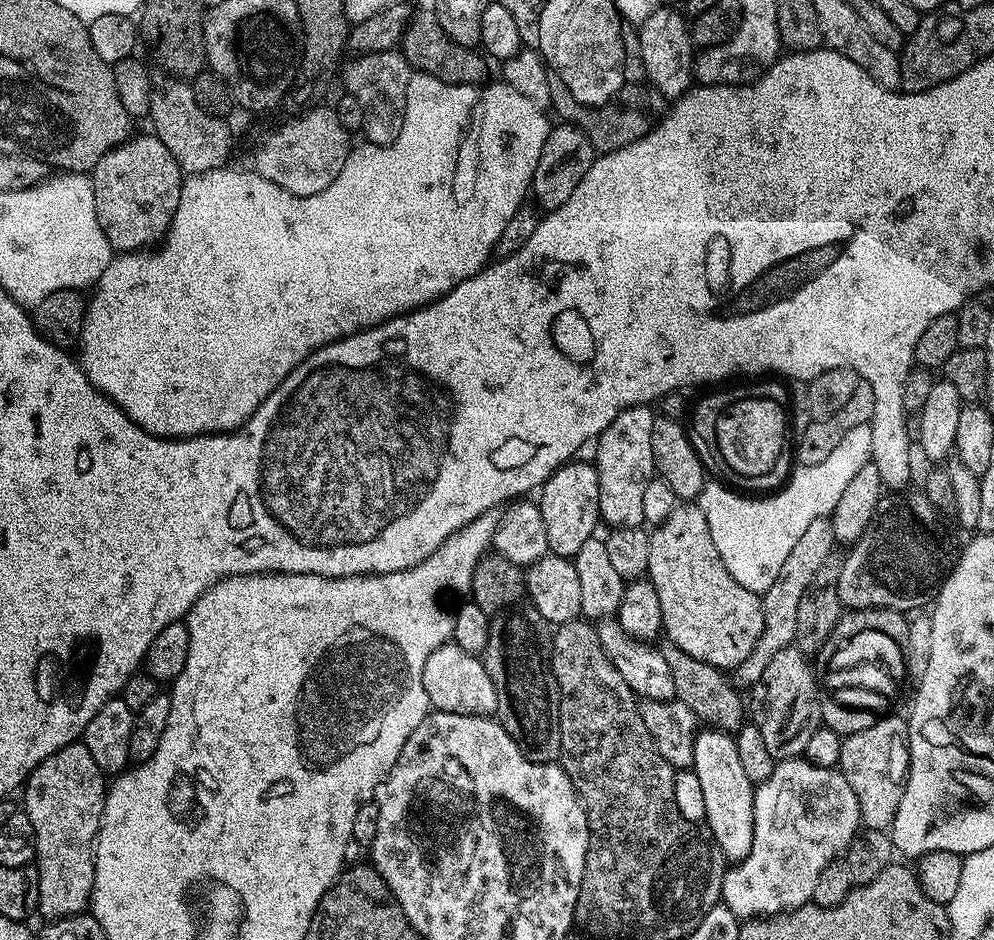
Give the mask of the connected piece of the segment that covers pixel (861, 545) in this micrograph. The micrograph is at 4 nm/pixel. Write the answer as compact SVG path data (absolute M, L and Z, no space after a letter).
M892 490L881 495L870 526L854 545L856 556L845 558L844 565L841 566L840 573L834 581L836 593L845 609L887 610L901 614L923 609L920 608L923 604L928 606L933 603L940 585L955 568L958 544L956 548L956 540L952 537L951 530L944 525L945 517L930 502L930 498L926 498L923 490L912 491Z

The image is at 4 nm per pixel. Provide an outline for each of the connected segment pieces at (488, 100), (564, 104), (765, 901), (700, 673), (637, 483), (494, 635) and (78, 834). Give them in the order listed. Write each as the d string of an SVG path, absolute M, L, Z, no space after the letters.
M413 71L410 86L406 86L406 123L396 141L385 145L364 142L361 148L353 147L338 178L312 196L295 196L282 190L282 186L262 178L255 170L239 172L233 166L189 175L181 183L178 210L159 247L113 255L110 266L106 266L102 278L94 285L92 300L90 296L84 313L84 329L78 345L78 363L86 378L152 436L183 438L234 432L252 417L259 404L311 352L323 344L341 340L363 328L374 328L394 316L431 304L466 282L466 278L484 271L497 251L502 230L515 212L526 204L534 170L538 166L538 158L542 158L542 146L546 146L550 131L550 123L544 117L547 116L545 109L534 106L534 102L529 102L508 84L490 84L447 84L425 72Z
M623 21L619 26L620 48L621 48L621 78L620 86L608 96L607 100L602 100L599 103L589 103L588 101L580 100L572 88L564 83L564 77L560 72L552 74L553 79L549 83L552 108L554 112L558 112L559 119L565 123L574 124L576 127L583 129L590 138L592 147L601 153L613 152L614 149L625 148L626 145L634 143L644 137L649 130L656 127L666 112L666 101L661 93L649 80L646 74L645 63L642 62L639 35L635 27L628 21Z
M803 758L777 762L774 770L770 774L770 778L766 778L761 784L755 785L754 840L750 846L750 852L739 860L739 862L733 863L725 871L722 890L720 891L721 901L736 915L736 919L741 922L747 922L757 918L779 916L782 912L791 912L793 908L801 908L803 904L811 901L812 895L814 894L814 886L818 886L818 874L822 874L822 870L826 870L828 864L833 863L837 858L843 857L847 853L848 847L852 844L852 839L858 835L861 828L858 798L854 794L854 790L850 790L850 782L846 782L846 778L840 772L839 767L823 768L822 766L814 766L810 761Z
M671 642L665 643L662 648L666 662L670 666L670 675L674 678L674 690L676 699L682 701L690 710L694 710L697 721L706 723L713 729L731 733L733 730L739 730L746 723L746 704L740 701L740 696L735 692L733 681L728 680L723 671L698 658L690 658L678 646Z
M636 404L632 408L622 410L610 426L595 441L596 457L594 463L598 478L598 494L600 495L600 519L613 529L624 527L641 527L645 523L642 512L643 492L649 480L654 476L654 454L650 450L650 437L654 434L654 422L657 418L655 411L647 404Z
M513 606L491 617L490 638L482 654L484 669L490 674L490 682L494 682L498 694L495 719L500 721L506 734L514 738L525 758L539 764L551 764L560 758L560 691L552 673L552 633L548 620L542 618L536 608Z
M82 742L67 744L62 750L58 750L54 754L50 754L50 758L42 761L34 771L28 775L24 792L24 804L22 811L30 818L30 826L34 826L34 839L36 841L36 859L34 867L38 870L38 894L40 895L39 915L44 915L45 921L61 920L63 916L79 916L89 907L92 898L92 887L94 886L94 841L96 835L100 833L100 819L104 813L104 798L106 795L106 776L100 771L100 767L94 762L94 758L90 755L90 750L86 750L86 746Z

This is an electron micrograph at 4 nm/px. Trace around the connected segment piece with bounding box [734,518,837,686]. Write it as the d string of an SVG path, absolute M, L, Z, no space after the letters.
M825 518L810 522L810 527L798 538L794 550L786 557L786 562L782 562L782 570L770 586L770 590L762 593L762 603L764 605L764 629L746 662L734 669L734 680L737 685L745 684L751 686L757 684L766 670L770 666L770 658L778 654L778 650L793 647L795 641L795 631L798 623L798 602L802 602L802 594L806 594L808 589L817 583L816 575L824 568L824 563L828 560L832 548L837 547L832 529L831 519Z

